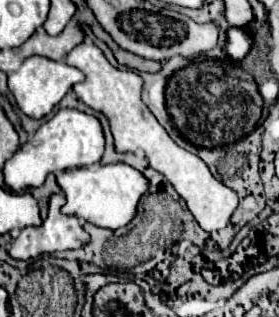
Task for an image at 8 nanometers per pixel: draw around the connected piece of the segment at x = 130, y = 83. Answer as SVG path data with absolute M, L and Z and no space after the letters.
M91 40L75 46L67 54L65 62L69 66L79 68L85 74L85 80L81 84L75 84L73 90L83 104L87 104L89 108L107 116L111 134L113 134L113 142L115 142L115 152L143 150L147 154L149 164L171 182L171 186L185 200L187 208L191 210L191 214L195 216L195 220L199 222L199 226L203 230L213 232L213 230L225 228L231 214L237 208L235 192L231 188L227 188L225 184L221 184L199 156L183 150L181 146L177 146L171 140L167 130L157 122L157 118L141 102L143 78L131 70L113 68L109 64L109 60L103 56L103 52Z

